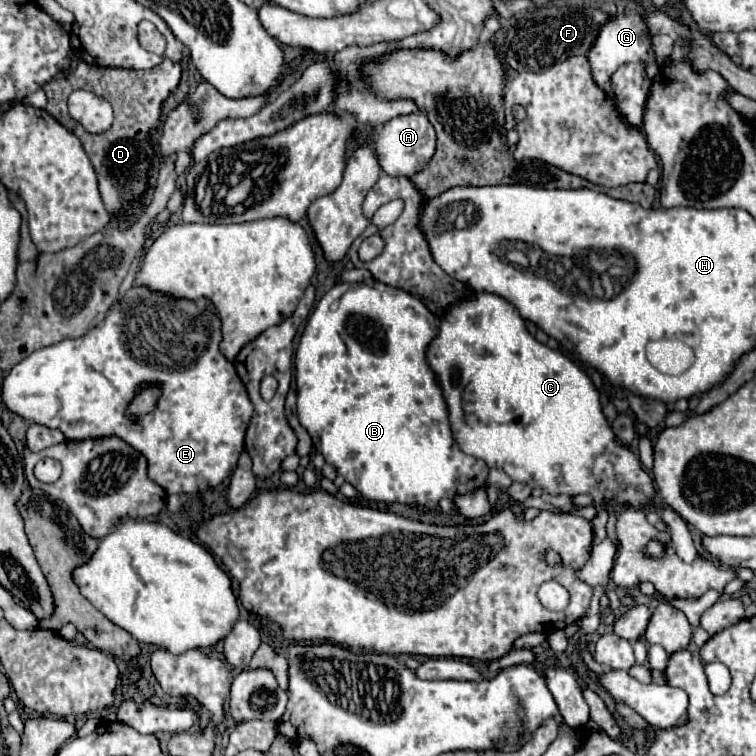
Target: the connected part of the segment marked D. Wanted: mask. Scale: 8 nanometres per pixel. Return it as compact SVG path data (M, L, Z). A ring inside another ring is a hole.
M163 58L163 62L149 70L125 70L125 68L105 68L105 66L93 66L83 60L77 62L75 70L67 74L61 80L51 80L43 86L47 94L47 112L59 120L69 132L83 134L81 126L75 124L75 120L67 112L67 98L75 90L87 90L103 100L107 100L113 106L113 126L103 134L89 134L87 138L79 138L93 168L99 178L99 190L101 198L107 206L107 210L117 216L121 206L133 198L139 198L143 190L147 188L147 170L149 160L153 156L151 146L147 146L149 130L157 124L161 114L161 102L175 90L181 78L181 66L169 58Z

